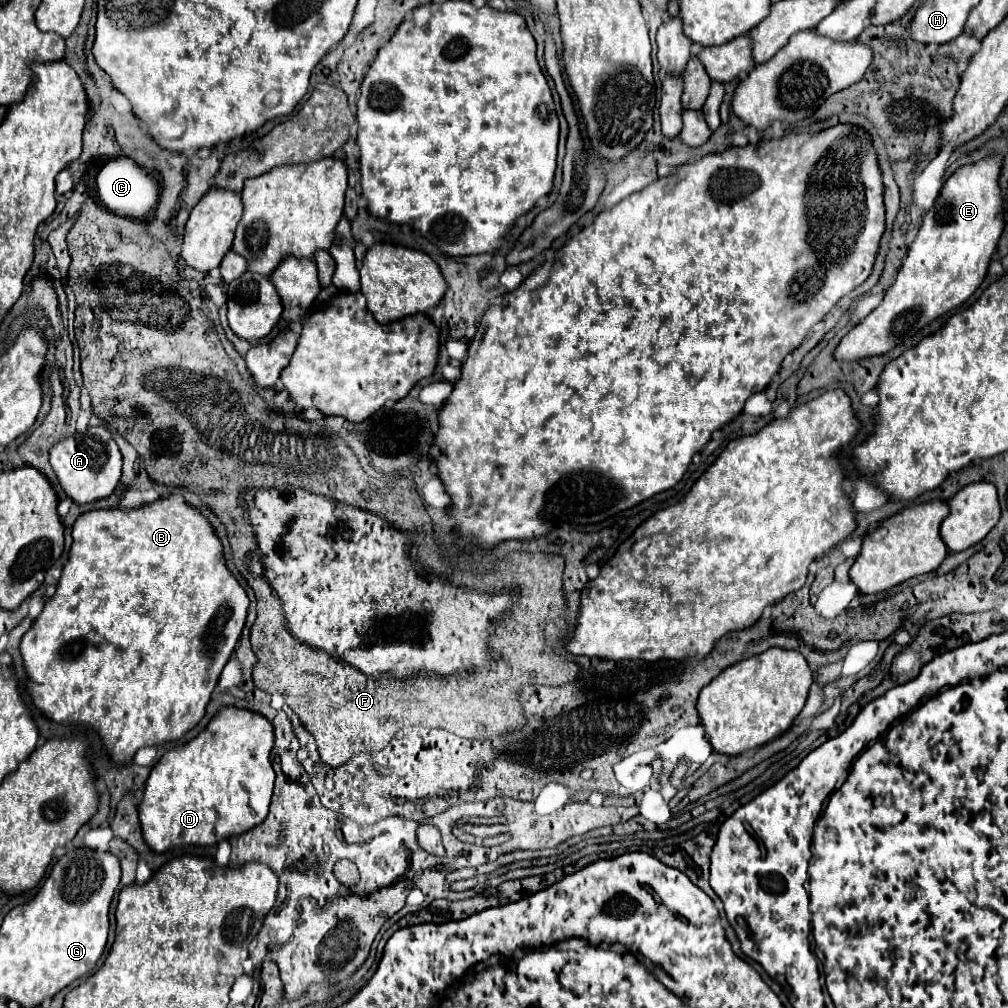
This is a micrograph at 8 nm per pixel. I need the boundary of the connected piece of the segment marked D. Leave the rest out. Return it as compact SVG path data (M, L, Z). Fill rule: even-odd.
M223 707L193 741L167 751L151 769L151 775L145 781L143 801L139 805L139 821L149 847L157 853L165 853L179 845L211 847L223 839L257 827L267 817L273 793L275 771L269 761L271 749L273 725L263 715L247 709Z

